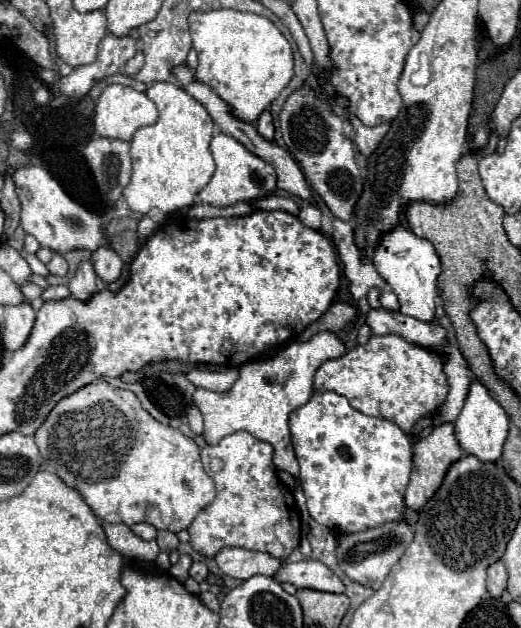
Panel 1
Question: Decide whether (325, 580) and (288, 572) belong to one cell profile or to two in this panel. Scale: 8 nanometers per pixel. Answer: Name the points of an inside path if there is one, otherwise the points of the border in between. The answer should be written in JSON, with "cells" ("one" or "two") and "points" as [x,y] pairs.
{"cells":"one","points":[[297,579]]}

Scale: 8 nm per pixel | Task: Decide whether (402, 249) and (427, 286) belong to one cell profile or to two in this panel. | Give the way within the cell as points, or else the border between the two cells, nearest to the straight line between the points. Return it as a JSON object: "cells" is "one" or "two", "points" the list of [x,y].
{"cells":"one","points":[[413,243]]}

